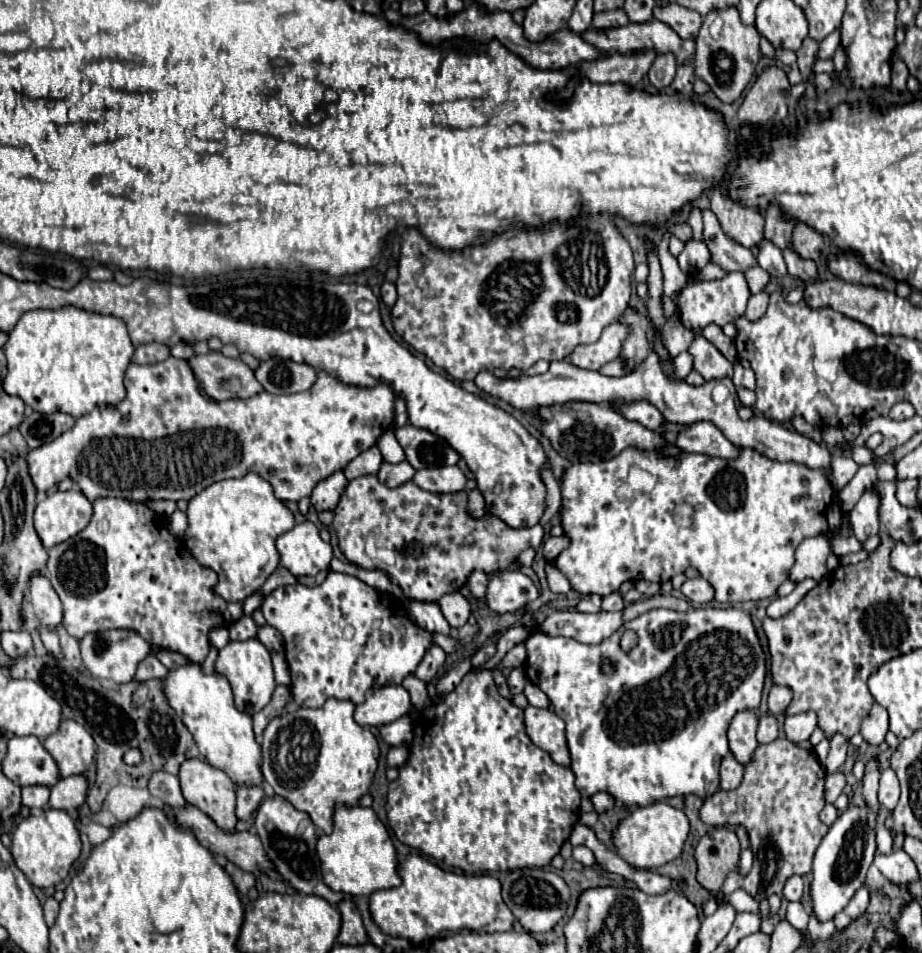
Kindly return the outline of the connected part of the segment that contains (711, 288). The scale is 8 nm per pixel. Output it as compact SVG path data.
M731 274L721 280L693 282L679 294L679 320L685 328L703 328L707 324L725 326L727 322L737 322L747 306L751 292L743 274Z

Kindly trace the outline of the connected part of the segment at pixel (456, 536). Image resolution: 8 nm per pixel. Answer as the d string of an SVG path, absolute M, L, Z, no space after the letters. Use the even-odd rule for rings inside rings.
M371 474L369 476L359 476L359 478L355 478L347 484L347 488L345 488L337 508L335 508L333 528L335 528L337 538L339 538L339 550L345 554L345 558L349 562L353 562L357 566L363 566L363 568L369 568L369 570L381 568L381 570L389 572L391 582L401 586L403 592L407 594L407 598L419 600L419 602L437 602L443 594L459 590L461 584L465 586L469 574L477 566L477 560L479 560L479 570L481 572L495 574L495 572L501 572L501 570L509 568L511 564L515 564L519 554L525 548L541 546L541 542L545 538L545 530L543 530L541 524L511 528L503 520L499 520L495 514L491 514L487 508L485 508L483 518L473 518L467 512L467 490L459 490L459 492L453 492L453 494L435 494L435 492L421 490L413 482L405 482L397 488L387 488ZM369 532L375 534L379 546L389 544L391 548L395 548L397 562L393 566L385 566L379 560L373 560L365 554L365 540L367 540Z

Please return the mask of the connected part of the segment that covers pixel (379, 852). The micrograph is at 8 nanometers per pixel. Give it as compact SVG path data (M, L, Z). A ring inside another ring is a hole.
M337 804L331 834L319 834L317 838L317 856L321 860L323 882L335 892L369 896L375 890L399 886L399 874L395 874L395 846L373 808Z

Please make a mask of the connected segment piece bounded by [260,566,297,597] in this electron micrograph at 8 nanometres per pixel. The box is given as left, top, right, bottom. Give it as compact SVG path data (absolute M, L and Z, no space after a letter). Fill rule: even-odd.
M279 566L269 578L265 581L265 584L260 588L264 597L267 597L275 588L282 585L293 585L297 583L297 578L293 576L287 569Z

